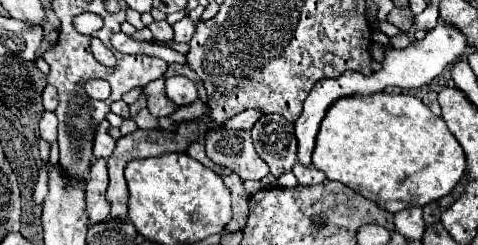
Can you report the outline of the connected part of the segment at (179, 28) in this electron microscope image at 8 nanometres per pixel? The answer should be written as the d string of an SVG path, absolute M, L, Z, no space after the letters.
M184 17L182 21L174 23L174 41L176 43L190 43L192 35L194 35L194 21L190 17Z

